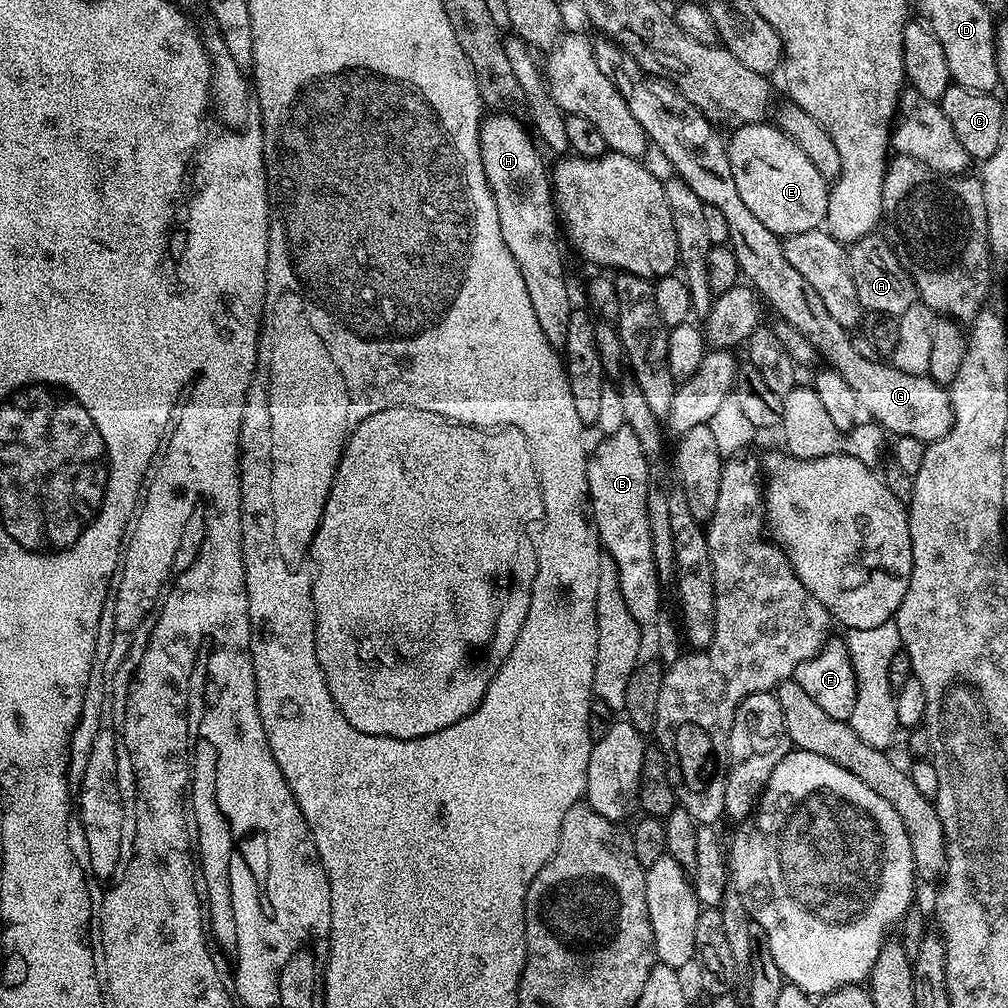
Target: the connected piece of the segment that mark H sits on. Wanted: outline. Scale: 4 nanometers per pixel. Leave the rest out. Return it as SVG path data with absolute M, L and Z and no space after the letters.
M516 114L485 115L480 126L482 168L486 170L494 206L498 206L502 242L506 242L506 250L510 250L514 262L518 262L518 274L522 274L522 282L526 282L526 294L530 294L530 306L534 306L534 315L546 342L560 350L566 342L574 302L568 293L568 276L564 273L564 252L560 249L562 228L558 223L553 183L549 171L544 170L544 160L536 149L538 144L533 133L526 124L525 128Z

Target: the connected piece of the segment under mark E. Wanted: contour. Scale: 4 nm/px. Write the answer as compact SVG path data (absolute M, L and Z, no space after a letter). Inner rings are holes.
M761 122L747 124L735 129L727 137L728 157L730 158L730 171L734 173L734 182L738 186L738 194L742 202L758 217L758 222L766 226L766 230L773 232L781 238L794 234L806 234L806 230L820 228L828 218L829 181L818 174L814 162L798 150L798 146L775 123Z

